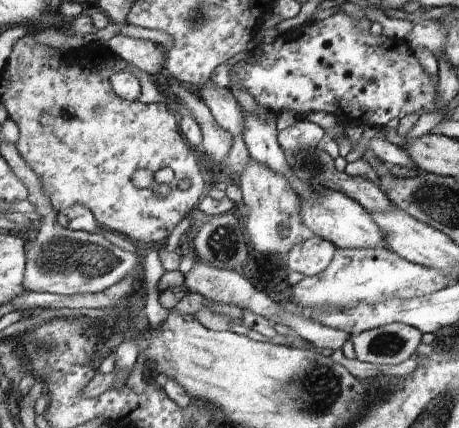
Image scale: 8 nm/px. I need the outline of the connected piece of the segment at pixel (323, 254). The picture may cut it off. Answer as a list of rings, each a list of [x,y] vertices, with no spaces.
[[[315,235],[292,249],[286,261],[287,271],[304,274],[304,277],[322,274],[335,259],[334,251],[334,244]]]

